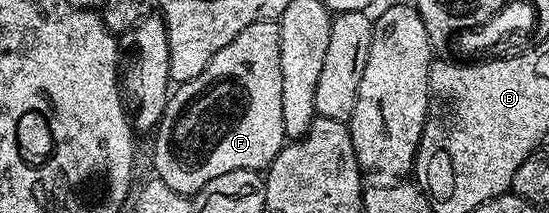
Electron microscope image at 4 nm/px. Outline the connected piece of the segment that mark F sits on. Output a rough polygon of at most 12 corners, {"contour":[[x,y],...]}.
{"contour":[[279,25],[171,91],[155,177],[195,196],[286,145]]}

